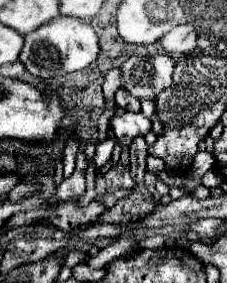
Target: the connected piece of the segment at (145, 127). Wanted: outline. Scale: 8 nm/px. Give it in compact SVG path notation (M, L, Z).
M126 112L124 116L114 118L110 124L122 148L128 148L136 136L146 136L152 130L150 118L146 118L142 112Z

